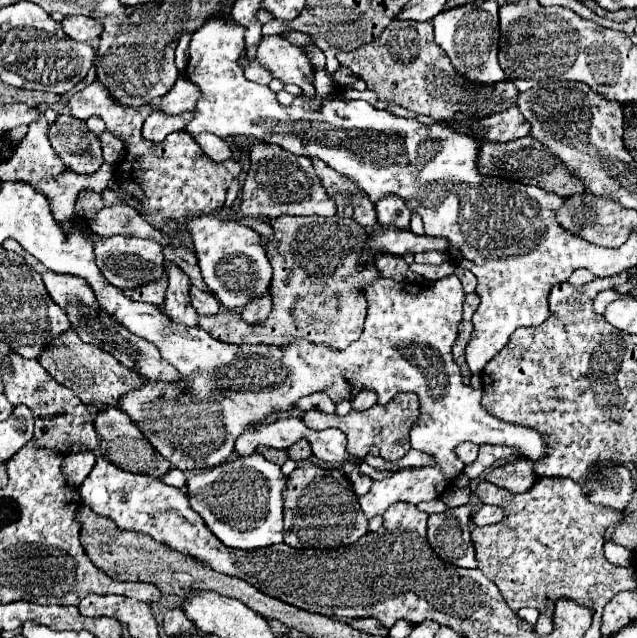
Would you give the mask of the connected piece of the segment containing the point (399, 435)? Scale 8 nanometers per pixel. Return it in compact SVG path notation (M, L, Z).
M396 394L386 406L376 404L370 410L364 410L364 412L352 410L346 416L338 416L338 414L328 416L320 410L310 410L302 416L302 420L312 430L324 430L324 428L342 430L347 438L347 451L358 459L362 459L372 446L376 446L384 460L400 460L410 450L408 436L410 436L412 424L418 420L418 408L420 404L418 404L416 394Z

